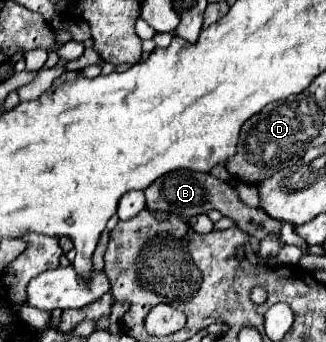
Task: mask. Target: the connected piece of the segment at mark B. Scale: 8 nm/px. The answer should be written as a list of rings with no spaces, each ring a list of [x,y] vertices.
[[[188,170],[168,172],[168,174],[160,176],[158,180],[154,180],[144,190],[144,194],[146,194],[146,204],[150,206],[150,210],[166,210],[166,212],[180,214],[184,218],[190,218],[190,216],[196,216],[196,214],[206,214],[208,210],[218,210],[218,212],[222,212],[222,216],[232,218],[240,230],[254,236],[256,240],[264,238],[264,234],[280,234],[280,222],[270,218],[262,208],[246,206],[240,200],[238,192],[230,184],[220,182],[210,174],[188,172]]]

